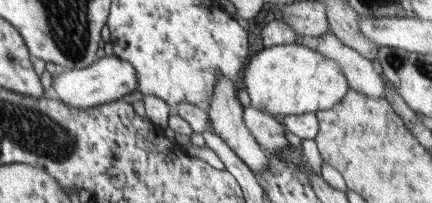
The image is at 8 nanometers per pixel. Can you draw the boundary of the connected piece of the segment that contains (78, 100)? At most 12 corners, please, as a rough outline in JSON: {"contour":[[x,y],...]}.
{"contour":[[116,56],[53,76],[53,96],[86,110],[137,90]]}

